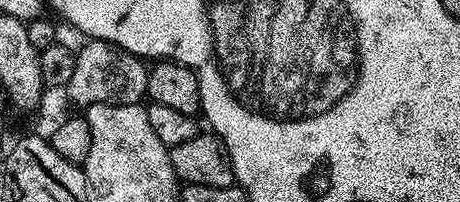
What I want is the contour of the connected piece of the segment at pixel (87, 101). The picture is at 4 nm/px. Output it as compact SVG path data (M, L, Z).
M91 39L83 48L78 48L73 77L69 77L65 94L80 109L89 108L94 103L142 104L147 93L148 70L148 64L140 56L116 50L112 44L105 43L102 39Z

